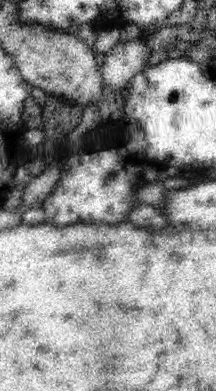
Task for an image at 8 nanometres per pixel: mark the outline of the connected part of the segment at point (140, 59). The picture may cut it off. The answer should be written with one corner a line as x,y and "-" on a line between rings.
142,36
129,42
120,40
104,56
103,82
110,90
121,91
146,67
151,53

